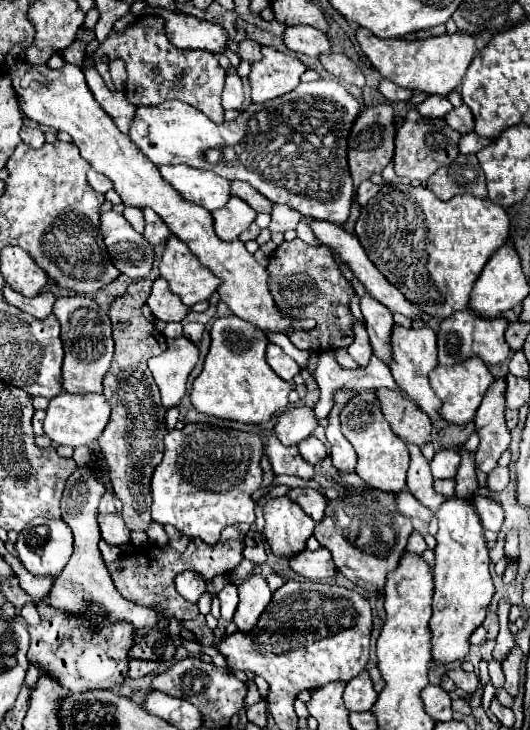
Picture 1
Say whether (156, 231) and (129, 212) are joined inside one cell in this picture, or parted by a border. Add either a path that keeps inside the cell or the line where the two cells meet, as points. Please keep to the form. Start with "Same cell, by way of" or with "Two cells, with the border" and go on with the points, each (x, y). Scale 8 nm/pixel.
Two cells, with the border (142, 210), (145, 217), (145, 229), (142, 235)

